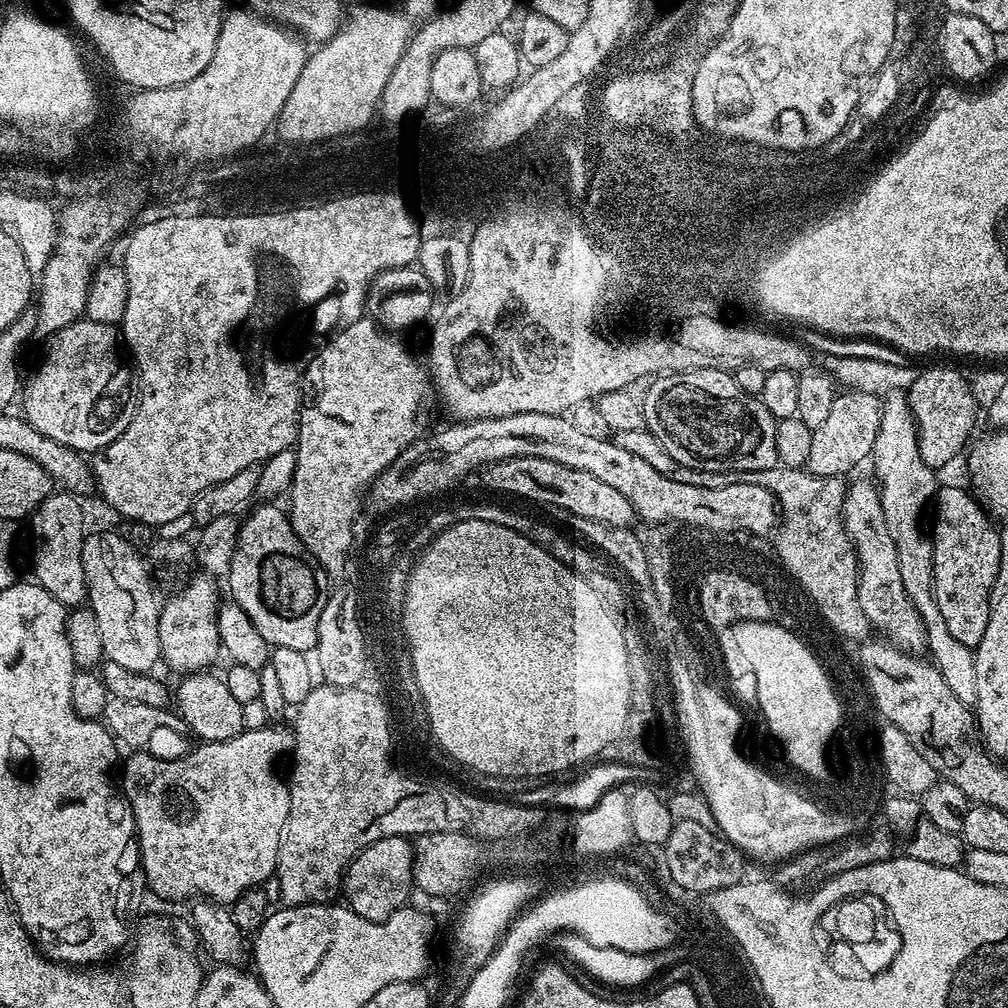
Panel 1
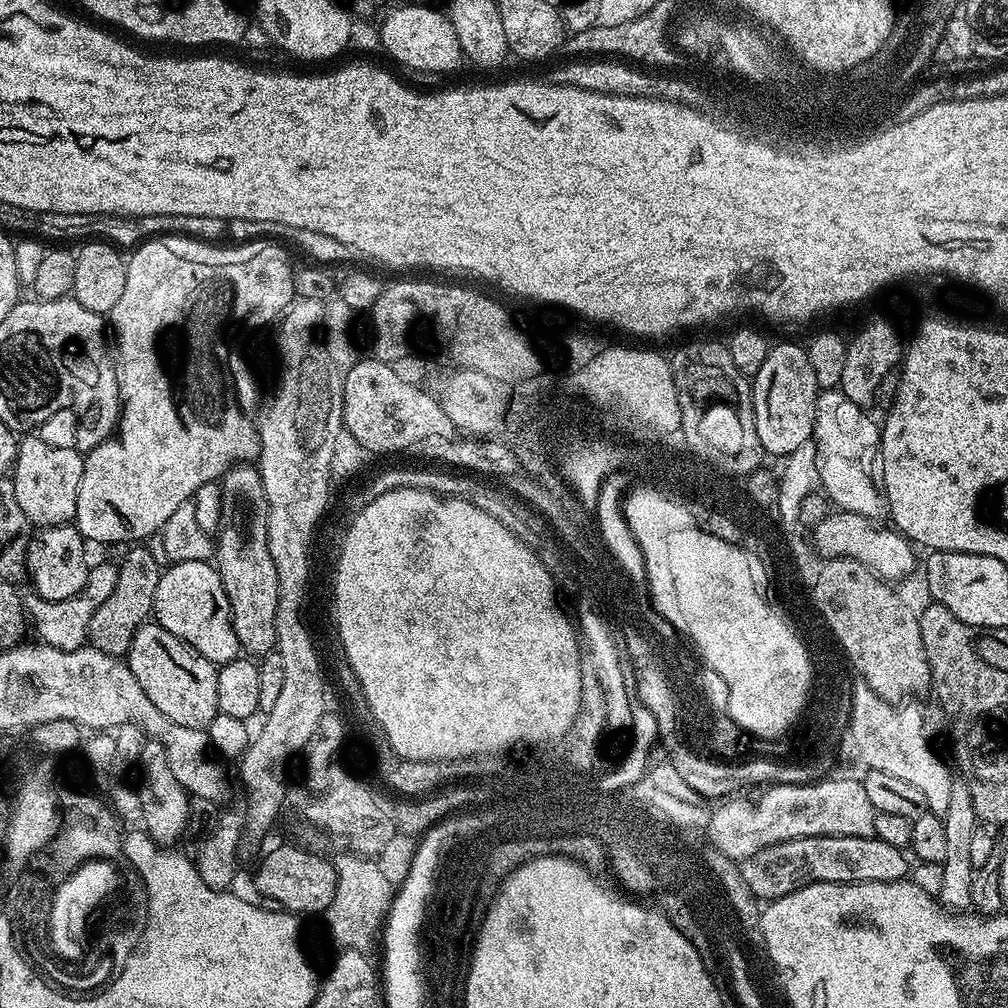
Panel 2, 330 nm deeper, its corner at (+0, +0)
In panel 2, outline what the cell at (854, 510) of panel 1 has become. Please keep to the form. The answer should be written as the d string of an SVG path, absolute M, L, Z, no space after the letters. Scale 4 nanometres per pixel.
M839 387L825 388L817 395L812 440L815 443L818 484L839 511L862 514L868 520L879 521L880 515L885 515L886 501L873 468L880 446L881 425L877 421L875 424L864 412L867 411L850 402Z

